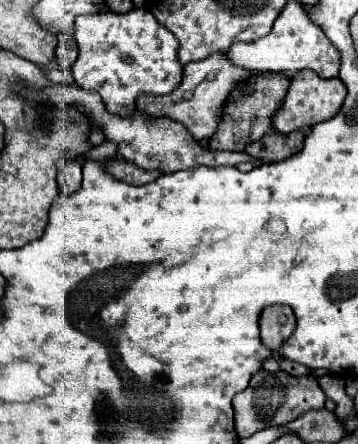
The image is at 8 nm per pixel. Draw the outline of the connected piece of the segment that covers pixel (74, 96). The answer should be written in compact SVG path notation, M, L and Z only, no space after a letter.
M59 84L59 88L51 88L49 92L45 92L45 96L49 96L49 100L53 100L53 104L61 104L61 108L65 108L65 104L77 104L79 108L85 108L85 112L89 112L89 116L93 116L93 124L103 128L107 140L113 140L117 144L117 154L123 160L133 162L135 166L139 166L143 170L159 170L161 174L171 174L177 170L193 168L197 164L237 166L237 164L249 162L249 160L255 166L263 164L261 160L253 160L251 156L245 156L245 152L215 152L215 150L203 148L193 140L193 136L189 136L185 132L185 128L181 128L181 124L177 124L173 120L147 120L141 112L137 112L137 116L129 116L129 120L109 116L105 112L105 106L101 104L101 98L97 98L97 94L85 92L83 88L77 88L77 86Z

